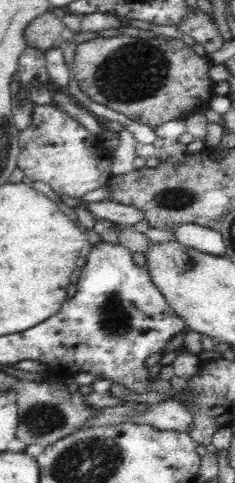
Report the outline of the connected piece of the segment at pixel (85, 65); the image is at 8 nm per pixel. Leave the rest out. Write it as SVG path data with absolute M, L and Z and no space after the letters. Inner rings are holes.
M158 35L156 38L133 38L133 36L111 36L111 38L93 38L78 44L72 64L72 79L89 100L103 104L115 112L125 114L127 118L155 127L163 122L177 119L177 116L189 110L207 107L214 92L214 82L209 78L209 70L214 66L208 56L200 56L194 48L183 40Z

